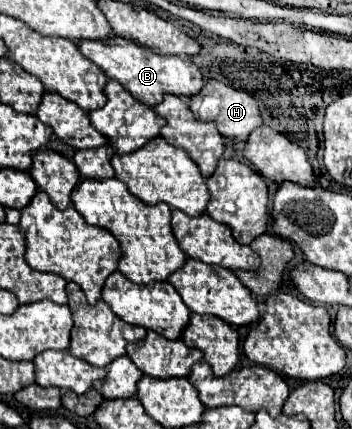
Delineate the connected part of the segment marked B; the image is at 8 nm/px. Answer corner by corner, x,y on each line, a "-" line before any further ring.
116,38
114,42
94,42
94,40
80,40
78,50
92,60
96,66
100,66
112,80
118,80
126,90
140,102
148,106
156,106
162,102
164,94
174,96
194,96
202,90
206,84
204,76
196,68
196,64
190,58
184,56
160,56
150,52
148,48
142,48
130,40

